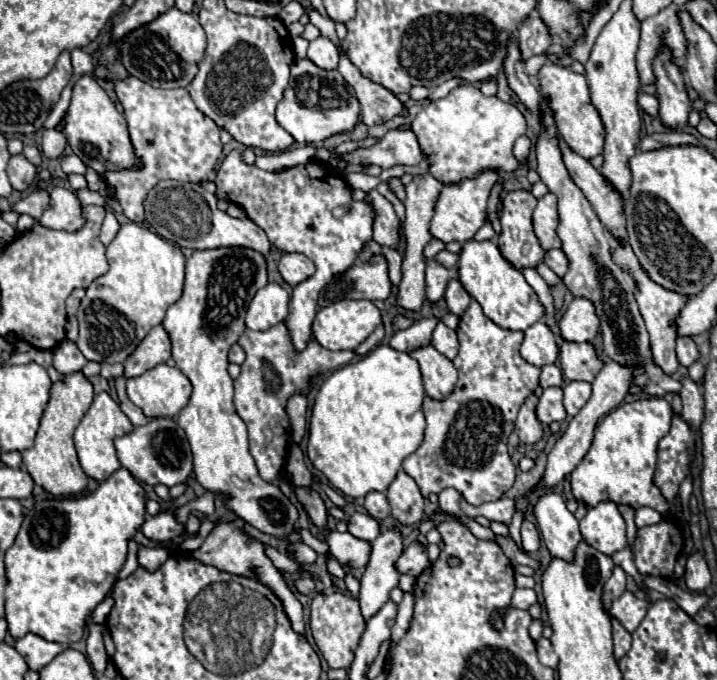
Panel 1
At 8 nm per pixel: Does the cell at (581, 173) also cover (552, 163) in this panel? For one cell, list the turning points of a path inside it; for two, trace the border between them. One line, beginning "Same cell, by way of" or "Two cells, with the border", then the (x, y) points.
Two cells, with the border (557, 135), (562, 160), (568, 169), (568, 174), (572, 177), (574, 184), (584, 193), (586, 200), (592, 205), (592, 210), (596, 212), (603, 224)

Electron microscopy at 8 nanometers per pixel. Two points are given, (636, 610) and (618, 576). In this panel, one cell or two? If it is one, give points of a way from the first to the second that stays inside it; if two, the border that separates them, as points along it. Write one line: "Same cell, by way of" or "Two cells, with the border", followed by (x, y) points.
Two cells, with the border (609, 611), (611, 603), (616, 598), (619, 598), (625, 591), (627, 591)

